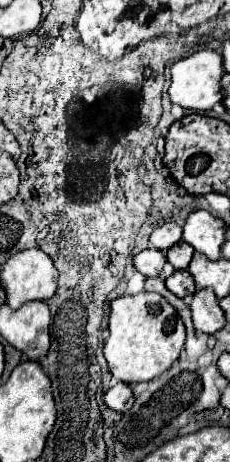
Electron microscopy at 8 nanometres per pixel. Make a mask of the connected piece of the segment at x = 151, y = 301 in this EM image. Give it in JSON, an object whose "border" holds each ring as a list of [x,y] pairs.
{"border":[[[158,293],[124,295],[110,301],[108,337],[104,341],[104,357],[108,361],[112,377],[122,383],[136,385],[150,381],[164,373],[180,355],[186,341],[184,323],[178,311]]]}

